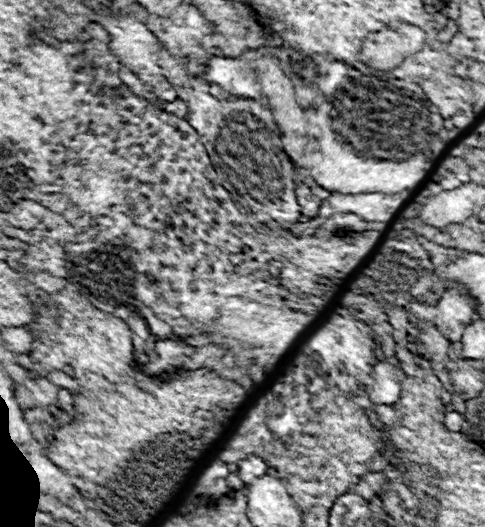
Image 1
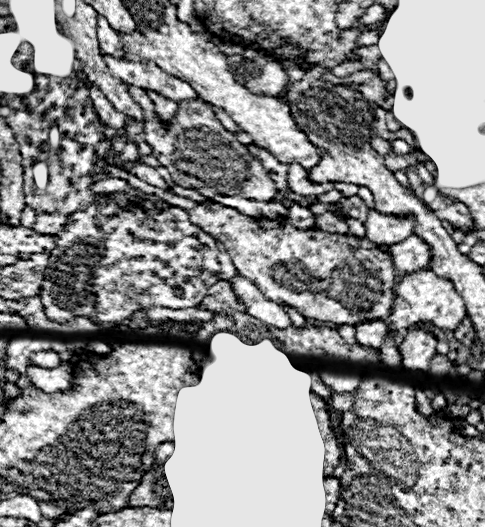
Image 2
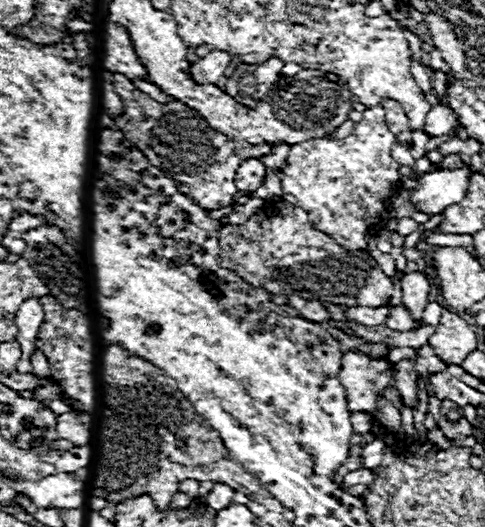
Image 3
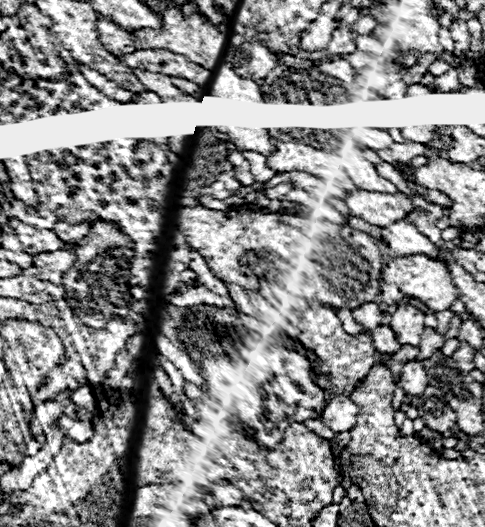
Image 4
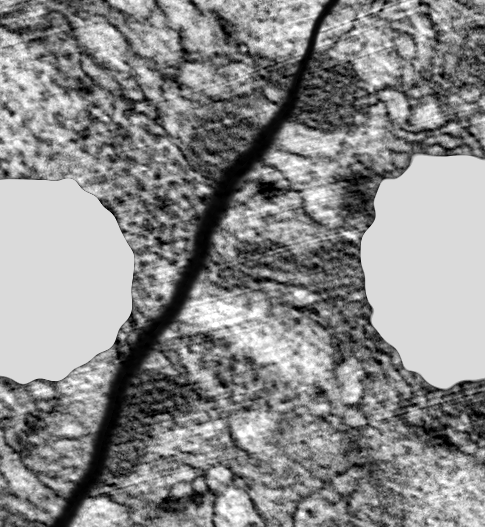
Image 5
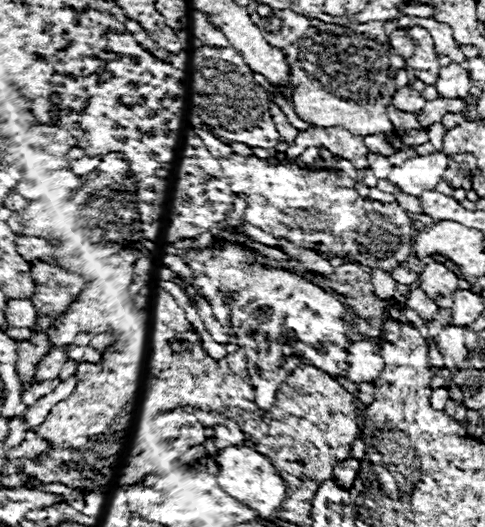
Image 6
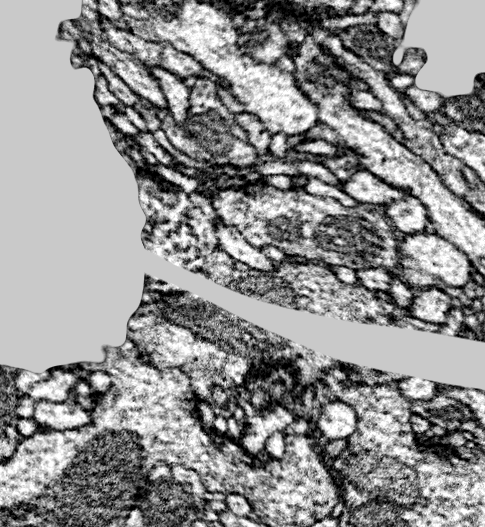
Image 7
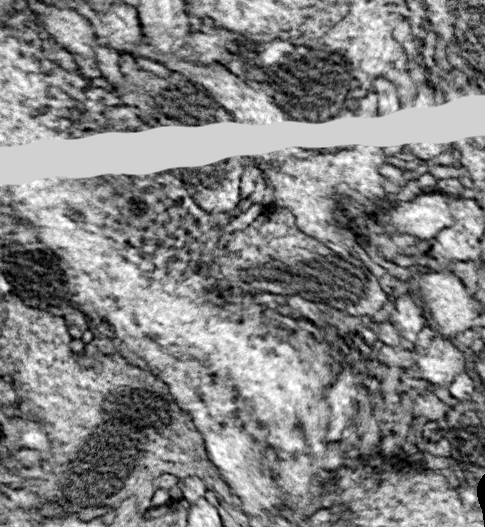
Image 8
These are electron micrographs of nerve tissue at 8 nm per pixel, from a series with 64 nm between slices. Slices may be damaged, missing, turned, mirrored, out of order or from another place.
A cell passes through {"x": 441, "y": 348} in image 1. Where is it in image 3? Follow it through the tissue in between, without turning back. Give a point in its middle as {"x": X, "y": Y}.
{"x": 405, "y": 377}

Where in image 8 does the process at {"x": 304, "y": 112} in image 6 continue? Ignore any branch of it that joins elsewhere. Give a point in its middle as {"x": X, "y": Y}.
{"x": 251, "y": 107}

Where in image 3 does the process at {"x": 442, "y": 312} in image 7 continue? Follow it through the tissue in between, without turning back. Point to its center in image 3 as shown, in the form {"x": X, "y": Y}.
{"x": 415, "y": 291}

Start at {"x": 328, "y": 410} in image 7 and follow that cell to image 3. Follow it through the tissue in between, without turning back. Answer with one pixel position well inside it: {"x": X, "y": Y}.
{"x": 363, "y": 376}

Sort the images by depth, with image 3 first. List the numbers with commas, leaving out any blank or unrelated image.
3, 8, 5, 1, 6, 4, 2, 7

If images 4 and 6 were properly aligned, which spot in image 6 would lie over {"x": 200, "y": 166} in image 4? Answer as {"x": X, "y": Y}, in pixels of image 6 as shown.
{"x": 239, "y": 106}

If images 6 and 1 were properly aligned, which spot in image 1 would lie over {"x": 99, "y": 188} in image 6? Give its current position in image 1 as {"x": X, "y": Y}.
{"x": 103, "y": 243}

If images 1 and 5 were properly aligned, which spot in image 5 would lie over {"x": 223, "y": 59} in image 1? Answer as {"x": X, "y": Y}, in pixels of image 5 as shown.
{"x": 192, "y": 63}

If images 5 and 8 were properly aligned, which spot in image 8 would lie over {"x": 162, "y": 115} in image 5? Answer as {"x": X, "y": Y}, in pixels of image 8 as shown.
{"x": 119, "y": 88}

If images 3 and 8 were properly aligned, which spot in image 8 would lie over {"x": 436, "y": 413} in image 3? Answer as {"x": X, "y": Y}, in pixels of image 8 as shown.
{"x": 418, "y": 435}

